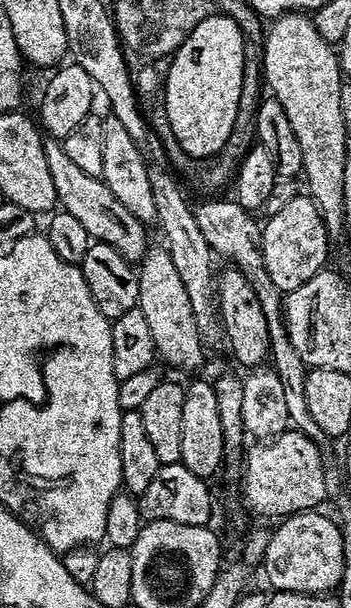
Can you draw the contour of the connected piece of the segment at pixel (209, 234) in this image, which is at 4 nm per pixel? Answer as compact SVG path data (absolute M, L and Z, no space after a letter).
M205 197L203 201L192 202L192 214L199 225L203 237L212 247L214 254L223 255L231 262L241 274L251 284L255 291L256 298L266 316L269 339L269 352L272 368L275 369L282 380L283 395L286 396L287 413L290 424L300 433L309 434L309 429L313 429L318 424L311 417L307 406L306 397L306 375L307 366L299 357L295 347L291 345L288 337L287 327L284 316L284 298L275 287L270 275L267 274L266 263L263 262L261 249L261 230L260 224L252 218L250 210L243 208L235 199L219 199L221 197Z

